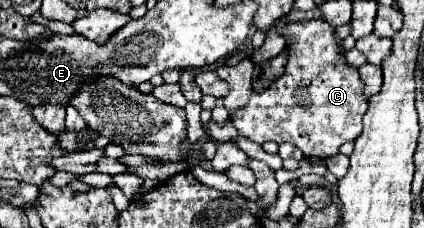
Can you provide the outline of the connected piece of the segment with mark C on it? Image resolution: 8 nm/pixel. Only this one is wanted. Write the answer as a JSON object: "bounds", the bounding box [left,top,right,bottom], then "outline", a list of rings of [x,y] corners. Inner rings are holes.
{"bounds":[230,19,368,157],"outline":[[[324,19],[286,23],[282,31],[284,37],[290,37],[284,73],[268,89],[252,89],[248,103],[236,109],[230,121],[238,135],[258,145],[266,141],[288,141],[306,157],[332,157],[342,143],[354,141],[362,133],[362,115],[368,109],[368,101],[362,97],[358,69],[348,67],[346,59],[340,57],[340,45]]]}

